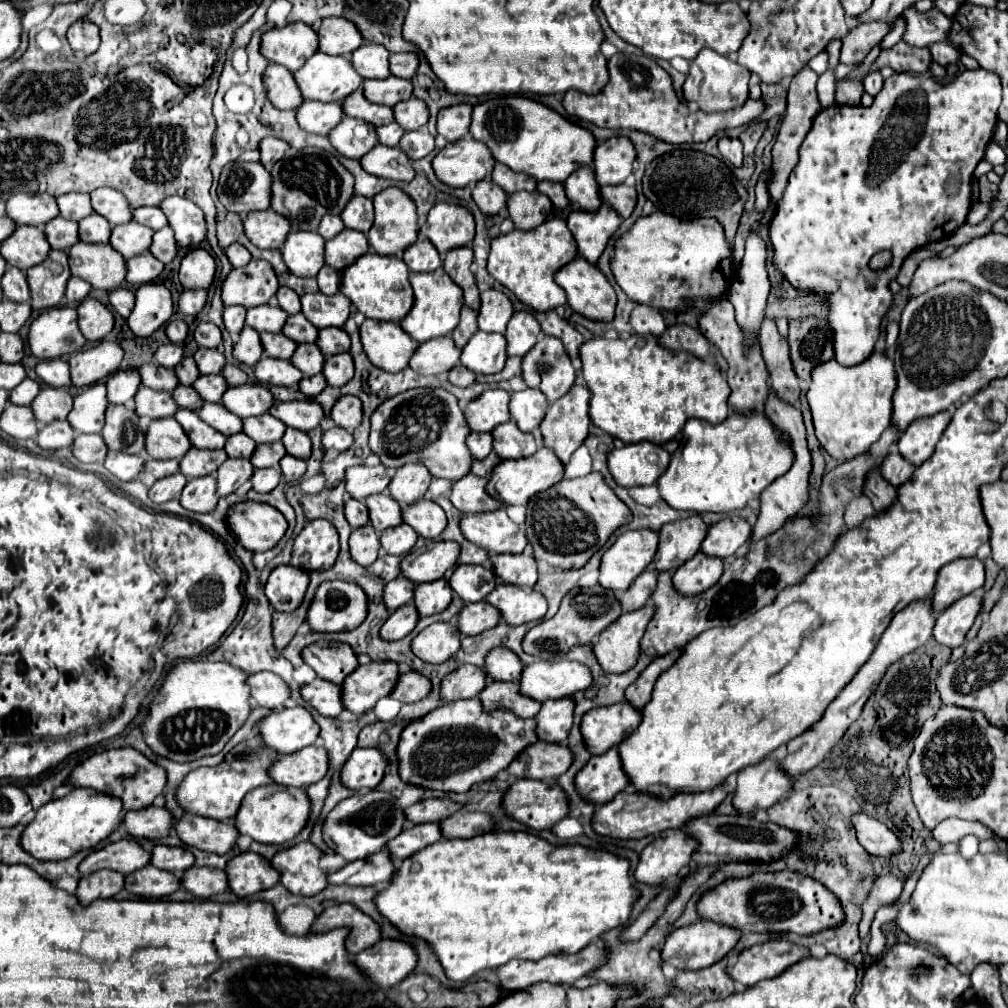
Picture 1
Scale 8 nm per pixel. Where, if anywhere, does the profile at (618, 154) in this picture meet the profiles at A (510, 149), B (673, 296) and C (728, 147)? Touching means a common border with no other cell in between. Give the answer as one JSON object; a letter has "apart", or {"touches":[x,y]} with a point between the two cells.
{"A":{"touches":[592,152]},"B":"apart","C":"apart"}

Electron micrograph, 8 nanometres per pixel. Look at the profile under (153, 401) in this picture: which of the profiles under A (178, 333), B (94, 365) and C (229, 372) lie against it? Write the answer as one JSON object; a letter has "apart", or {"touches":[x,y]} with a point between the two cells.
{"A":"apart","B":"apart","C":"apart"}

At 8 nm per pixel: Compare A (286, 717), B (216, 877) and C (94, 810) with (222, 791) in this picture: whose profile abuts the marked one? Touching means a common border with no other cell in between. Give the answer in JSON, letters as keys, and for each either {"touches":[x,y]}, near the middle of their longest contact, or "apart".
{"A":{"touches":[264,747]},"B":"apart","C":"apart"}

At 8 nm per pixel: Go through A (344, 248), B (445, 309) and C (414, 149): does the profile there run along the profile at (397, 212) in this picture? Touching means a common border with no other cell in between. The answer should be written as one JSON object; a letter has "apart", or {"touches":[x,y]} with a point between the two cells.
{"A":{"touches":[368,242]},"B":"apart","C":"apart"}

